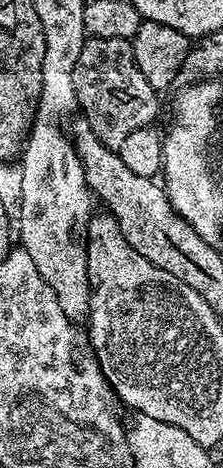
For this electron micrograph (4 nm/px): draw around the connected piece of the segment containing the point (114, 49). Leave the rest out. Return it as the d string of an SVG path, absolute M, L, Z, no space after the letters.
M88 38L83 44L81 55L77 57L77 69L73 69L73 89L75 102L82 118L87 119L89 129L93 129L93 133L106 147L117 149L125 141L125 137L133 133L133 129L150 127L156 122L154 119L159 111L160 96L153 89L153 85L145 81L145 73L137 69L137 61L133 57L129 39Z

